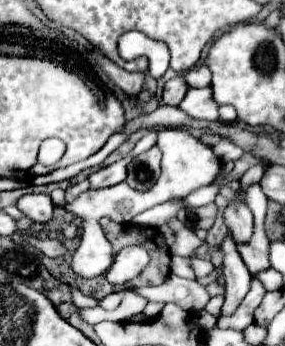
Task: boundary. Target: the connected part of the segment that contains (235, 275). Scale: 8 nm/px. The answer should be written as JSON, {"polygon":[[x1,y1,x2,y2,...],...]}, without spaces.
{"polygon":[[227,235,221,243,221,249,225,251,225,261,223,261,223,273,225,273,225,303,221,307,221,317,233,315,235,309,239,307,239,303,243,301,243,297,249,291,249,283,251,283,251,273,247,271,243,259,239,257,235,243,231,239,231,235]]}

